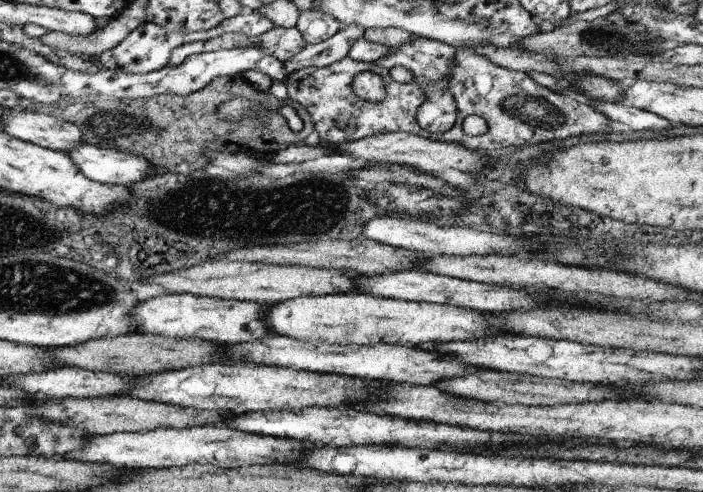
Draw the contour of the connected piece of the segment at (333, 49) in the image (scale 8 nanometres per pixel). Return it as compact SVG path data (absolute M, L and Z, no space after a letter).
M357 25L342 27L322 43L307 44L301 52L282 64L287 74L309 67L331 66L343 60L350 48L364 35L365 30Z

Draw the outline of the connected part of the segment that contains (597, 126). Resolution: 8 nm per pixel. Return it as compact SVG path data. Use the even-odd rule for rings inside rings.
M458 49L452 58L453 67L447 83L447 92L457 105L454 127L432 139L455 143L467 150L502 150L510 146L564 140L593 132L612 132L609 119L582 100L566 97L537 84L528 73L497 66L474 49ZM476 114L486 120L488 131L483 136L466 136L462 131L464 120Z

